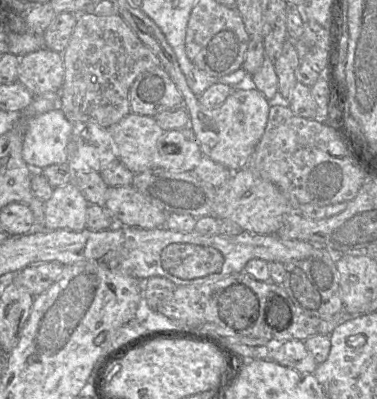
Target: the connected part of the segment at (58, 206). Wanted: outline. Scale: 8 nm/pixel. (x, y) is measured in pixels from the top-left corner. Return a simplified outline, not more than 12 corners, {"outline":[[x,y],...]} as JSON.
{"outline":[[73,184],[44,202],[46,230],[81,231],[88,201]]}

